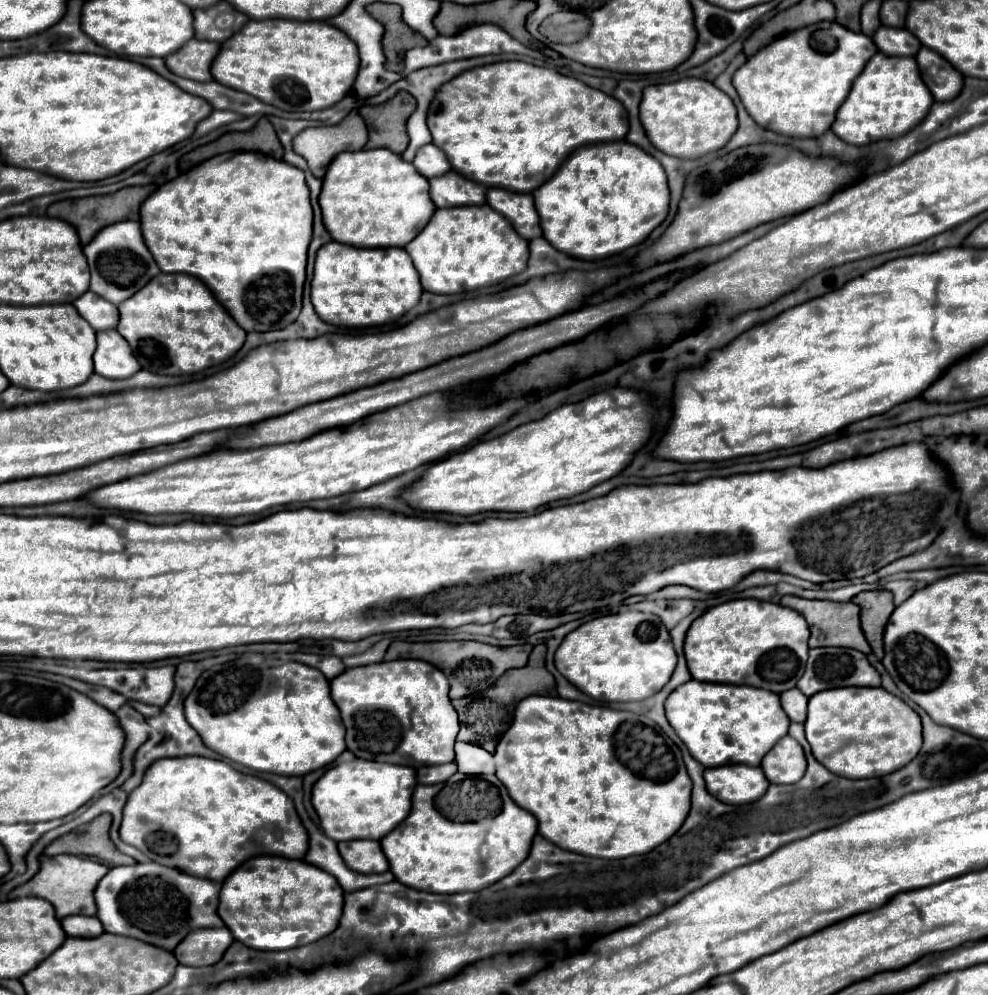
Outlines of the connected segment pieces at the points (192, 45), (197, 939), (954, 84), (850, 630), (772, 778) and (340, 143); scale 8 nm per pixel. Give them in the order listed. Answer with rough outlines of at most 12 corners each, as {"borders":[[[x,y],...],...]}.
{"borders":[[[190,39],[166,57],[176,75],[194,81],[214,79],[212,61],[220,43]],[[226,927],[192,931],[176,949],[180,965],[210,967],[234,943]],[[928,47],[916,61],[938,103],[958,97],[964,75]],[[786,595],[782,605],[810,625],[810,647],[870,653],[852,601]],[[786,735],[762,759],[770,783],[796,783],[806,757]],[[352,111],[332,127],[296,135],[294,151],[322,179],[342,151],[368,141],[364,119]]]}

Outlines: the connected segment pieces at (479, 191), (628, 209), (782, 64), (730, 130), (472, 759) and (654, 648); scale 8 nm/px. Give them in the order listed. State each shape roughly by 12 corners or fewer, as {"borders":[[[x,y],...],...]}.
{"borders":[[[448,171],[430,179],[436,207],[484,205],[488,187]],[[628,141],[580,147],[532,195],[584,261],[644,243],[670,203]],[[834,21],[778,37],[736,73],[760,125],[820,137],[876,53]],[[704,79],[644,89],[640,121],[662,153],[698,159],[738,131]],[[458,741],[458,771],[484,775],[496,771],[492,755],[478,745]],[[652,613],[568,633],[556,669],[598,701],[644,701],[676,651]]]}

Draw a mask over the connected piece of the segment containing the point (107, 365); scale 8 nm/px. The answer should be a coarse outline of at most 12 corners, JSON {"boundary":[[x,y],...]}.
{"boundary":[[116,329],[100,331],[94,371],[128,379],[140,371]]}

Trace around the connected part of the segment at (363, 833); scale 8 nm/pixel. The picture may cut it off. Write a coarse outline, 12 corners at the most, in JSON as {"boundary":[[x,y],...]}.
{"boundary":[[352,759],[312,789],[334,841],[388,835],[416,769]]}

